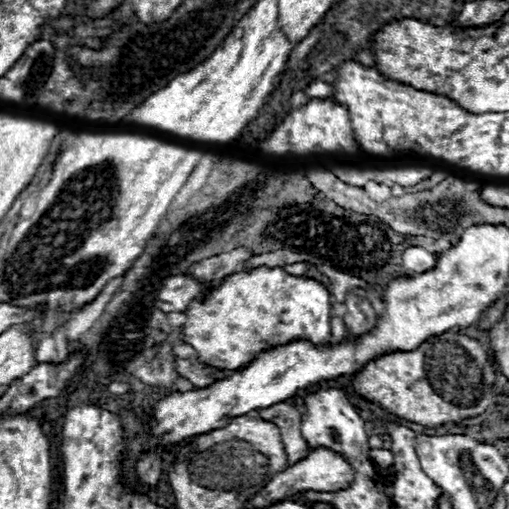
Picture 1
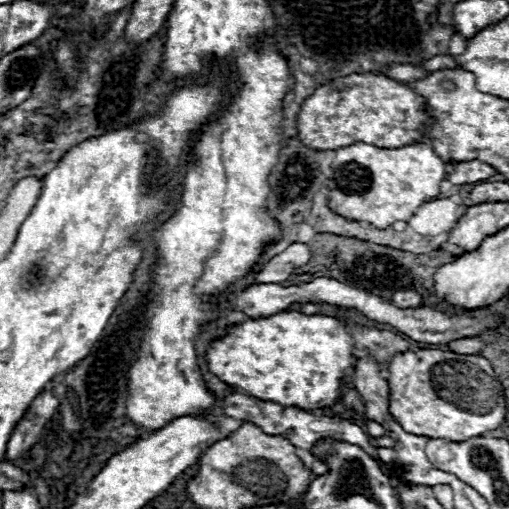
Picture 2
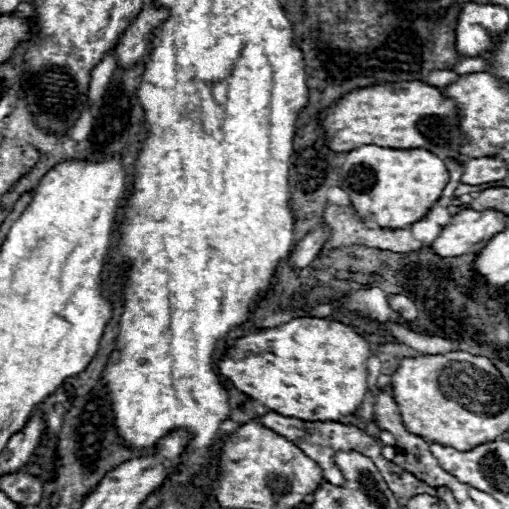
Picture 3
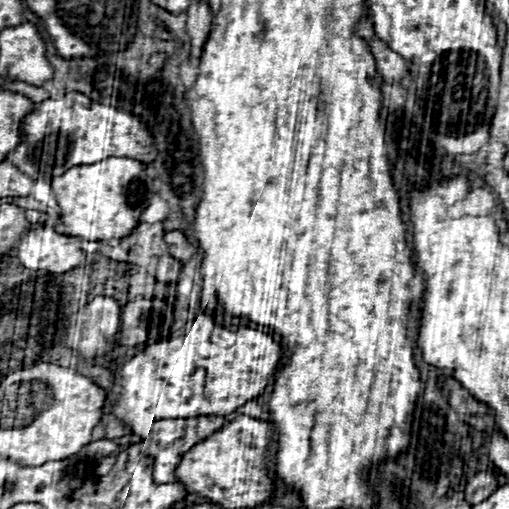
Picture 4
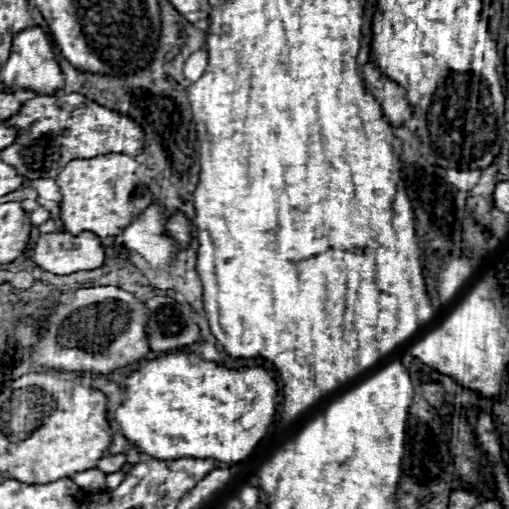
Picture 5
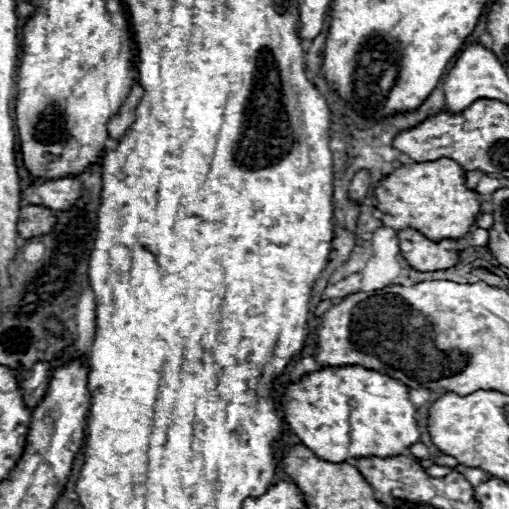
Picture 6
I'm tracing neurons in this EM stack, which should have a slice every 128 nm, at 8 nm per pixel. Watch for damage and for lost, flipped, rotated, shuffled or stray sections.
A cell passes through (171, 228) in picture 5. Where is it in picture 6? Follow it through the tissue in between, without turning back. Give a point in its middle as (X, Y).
(360, 182)

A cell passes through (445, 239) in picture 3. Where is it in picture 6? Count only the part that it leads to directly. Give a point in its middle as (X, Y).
(422, 255)

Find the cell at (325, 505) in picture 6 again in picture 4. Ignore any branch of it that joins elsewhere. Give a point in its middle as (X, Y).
(230, 467)

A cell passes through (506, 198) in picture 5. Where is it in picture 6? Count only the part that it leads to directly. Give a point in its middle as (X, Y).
(55, 195)

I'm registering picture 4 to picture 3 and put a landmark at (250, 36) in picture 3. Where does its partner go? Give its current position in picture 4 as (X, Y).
(254, 47)

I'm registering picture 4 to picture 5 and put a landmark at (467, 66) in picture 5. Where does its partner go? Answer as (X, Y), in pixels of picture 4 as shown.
(464, 46)

